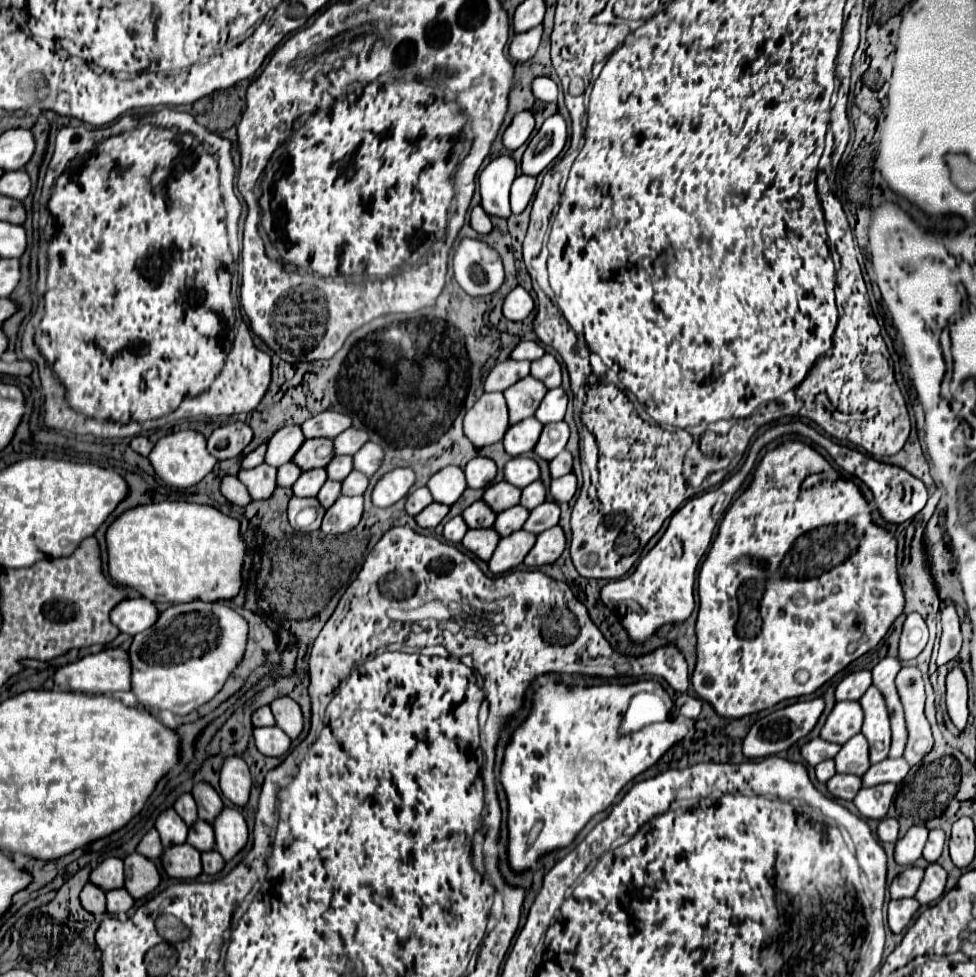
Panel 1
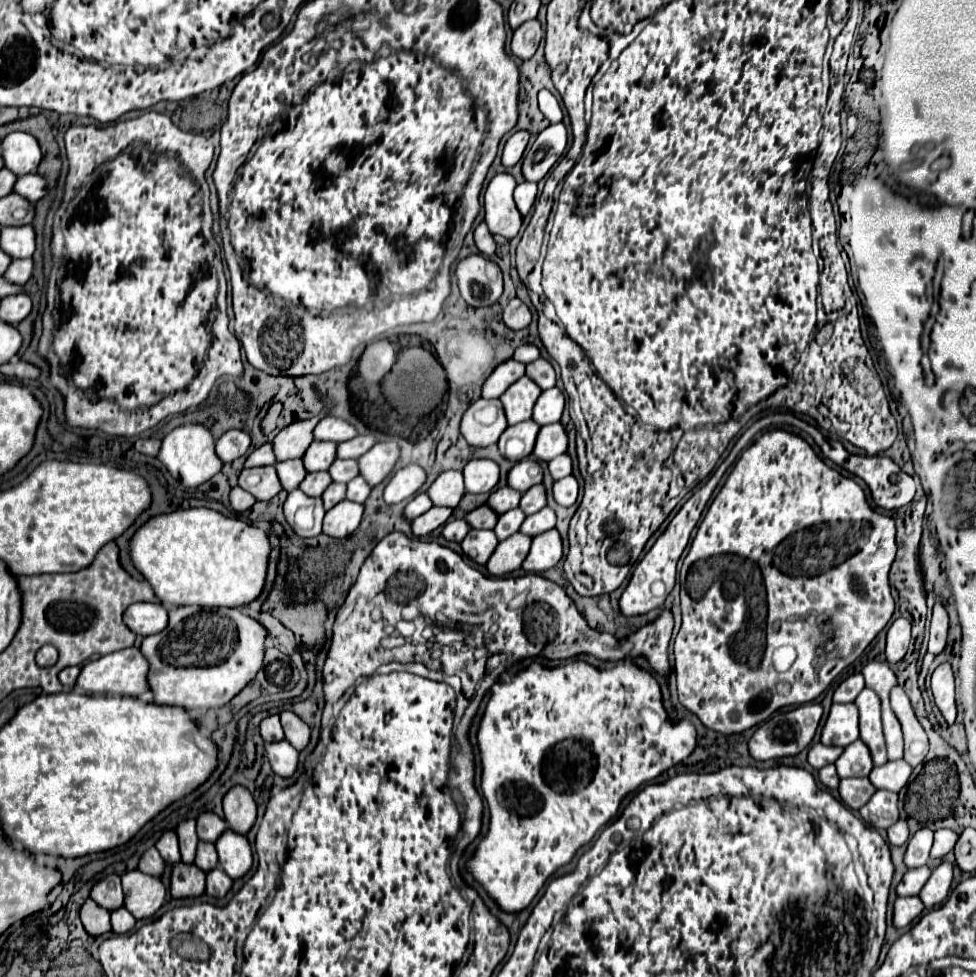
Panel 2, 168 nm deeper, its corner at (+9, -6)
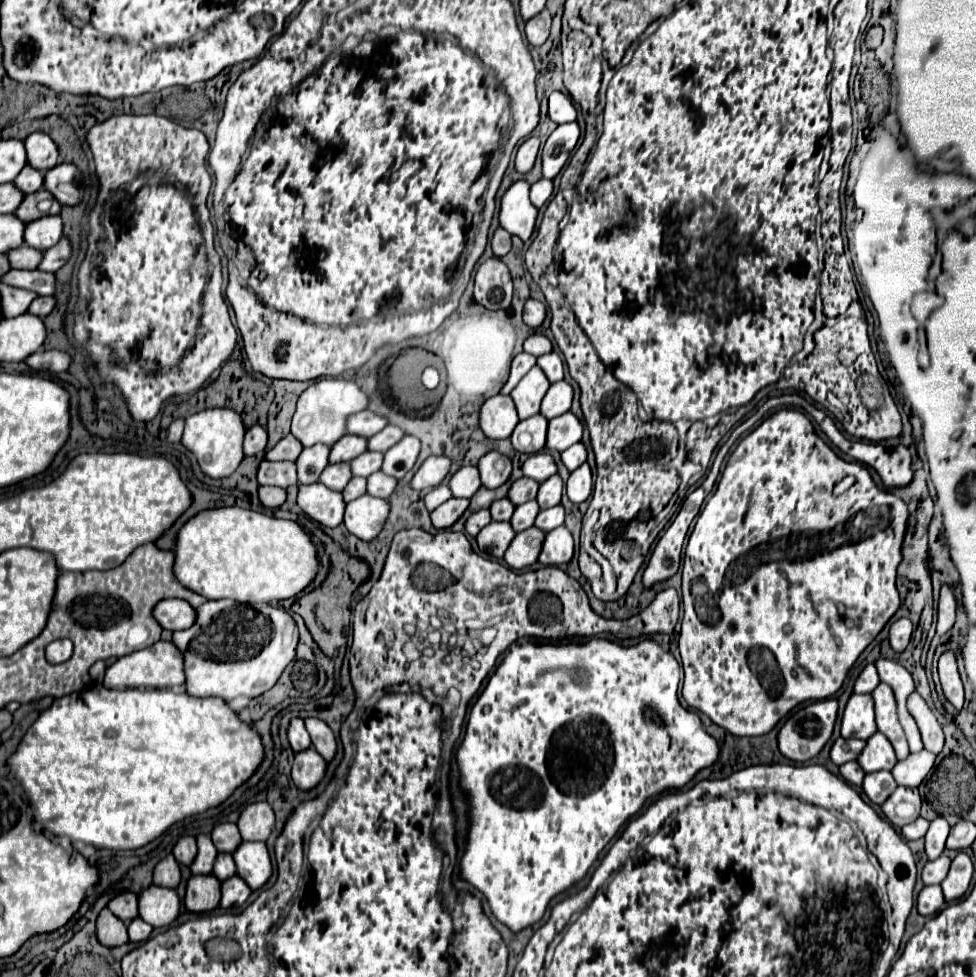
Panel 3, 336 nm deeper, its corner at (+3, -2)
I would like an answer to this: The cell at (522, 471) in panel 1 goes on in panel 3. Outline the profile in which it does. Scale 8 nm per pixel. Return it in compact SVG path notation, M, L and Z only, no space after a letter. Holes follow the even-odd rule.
M549 452L531 454L523 464L523 474L537 480L537 482L545 482L555 472L557 472L557 464L555 464L555 460L553 460L553 456Z

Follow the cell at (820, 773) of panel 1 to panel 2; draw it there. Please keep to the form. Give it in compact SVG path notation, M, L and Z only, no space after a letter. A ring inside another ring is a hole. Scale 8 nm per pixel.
M833 764L823 766L823 768L817 772L817 776L819 776L819 782L821 782L823 786L831 788L831 790L835 790L835 788L837 788L837 784L839 784L839 776L837 776L837 772L835 772L835 766L833 766Z

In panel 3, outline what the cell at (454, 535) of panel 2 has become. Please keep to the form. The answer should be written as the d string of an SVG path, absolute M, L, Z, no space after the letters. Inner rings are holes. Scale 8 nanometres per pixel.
M479 510L475 514L469 516L469 520L465 522L465 532L471 536L477 536L481 528L485 528L491 522L491 512L489 510Z

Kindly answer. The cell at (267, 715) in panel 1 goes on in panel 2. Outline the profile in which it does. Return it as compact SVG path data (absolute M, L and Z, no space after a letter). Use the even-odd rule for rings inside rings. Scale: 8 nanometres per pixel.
M267 716L265 720L261 720L259 724L259 732L261 732L261 738L265 742L277 742L283 738L283 728L279 724L279 716Z

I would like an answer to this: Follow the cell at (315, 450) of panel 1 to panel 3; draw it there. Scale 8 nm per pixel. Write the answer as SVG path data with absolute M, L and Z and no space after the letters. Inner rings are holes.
M347 434L343 436L337 444L333 444L333 454L331 454L331 462L349 462L353 458L357 458L359 454L363 454L367 450L367 440L363 436L353 436Z

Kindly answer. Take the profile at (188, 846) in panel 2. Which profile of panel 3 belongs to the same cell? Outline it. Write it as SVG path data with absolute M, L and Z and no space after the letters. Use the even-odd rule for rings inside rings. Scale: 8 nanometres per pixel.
M205 834L197 836L197 846L199 846L199 852L197 852L195 862L191 864L191 872L207 876L207 874L213 872L213 864L215 864L215 858L217 858L217 848L213 846L211 838L205 836Z

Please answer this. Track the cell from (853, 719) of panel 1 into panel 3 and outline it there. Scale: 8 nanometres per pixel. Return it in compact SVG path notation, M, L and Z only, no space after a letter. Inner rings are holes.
M853 694L843 712L841 736L867 740L875 732L877 732L877 724L875 724L875 712L873 712L873 696Z

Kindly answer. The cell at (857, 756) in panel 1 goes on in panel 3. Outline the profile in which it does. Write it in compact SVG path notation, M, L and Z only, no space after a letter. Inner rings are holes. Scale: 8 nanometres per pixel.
M877 732L867 740L867 746L861 752L861 756L857 758L857 762L861 764L861 768L865 768L865 772L891 770L897 764L897 756L895 756L895 750L893 750L891 742L887 740L887 736Z

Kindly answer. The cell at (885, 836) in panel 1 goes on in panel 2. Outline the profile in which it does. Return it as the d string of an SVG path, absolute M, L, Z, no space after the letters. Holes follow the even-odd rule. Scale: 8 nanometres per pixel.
M897 820L893 826L887 828L887 842L893 846L901 846L909 840L909 828L903 820Z

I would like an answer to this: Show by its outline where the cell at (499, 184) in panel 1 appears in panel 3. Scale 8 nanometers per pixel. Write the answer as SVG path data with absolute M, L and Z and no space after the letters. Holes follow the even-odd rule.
M525 180L515 182L501 198L501 212L499 212L501 228L505 228L513 236L519 236L523 242L531 238L537 214L539 210L529 200L529 184Z

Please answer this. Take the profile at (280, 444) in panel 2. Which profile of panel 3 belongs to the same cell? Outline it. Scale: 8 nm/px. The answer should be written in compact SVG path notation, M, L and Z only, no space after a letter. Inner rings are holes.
M321 378L313 382L297 400L297 410L291 424L291 434L301 440L303 446L329 444L345 436L345 420L369 406L367 394L353 382L345 378Z

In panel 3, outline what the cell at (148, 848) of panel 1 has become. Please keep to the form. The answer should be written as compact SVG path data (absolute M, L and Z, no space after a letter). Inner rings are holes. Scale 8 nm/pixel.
M171 854L155 866L153 882L155 882L155 886L163 886L163 888L177 888L179 886L181 870L179 870L177 860Z

